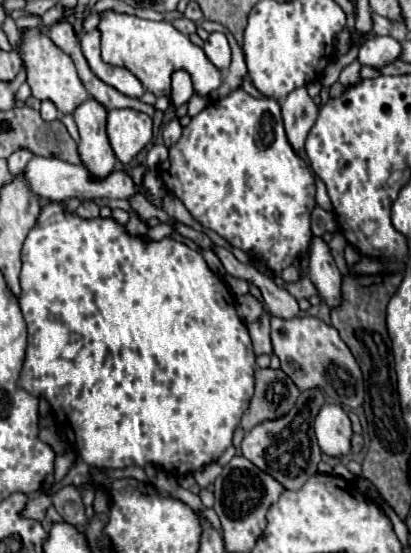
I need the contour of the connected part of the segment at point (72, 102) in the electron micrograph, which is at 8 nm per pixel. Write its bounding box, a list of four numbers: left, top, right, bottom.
[19,28,89,114]

